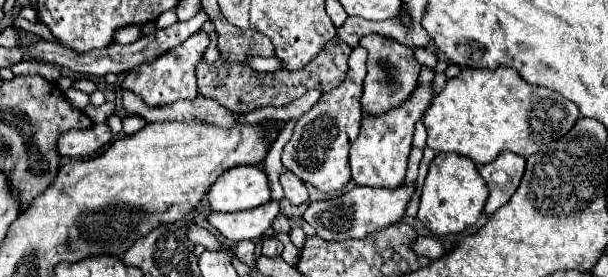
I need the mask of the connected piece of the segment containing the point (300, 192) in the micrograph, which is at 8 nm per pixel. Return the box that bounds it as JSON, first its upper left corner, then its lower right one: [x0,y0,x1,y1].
[280,171,308,205]

